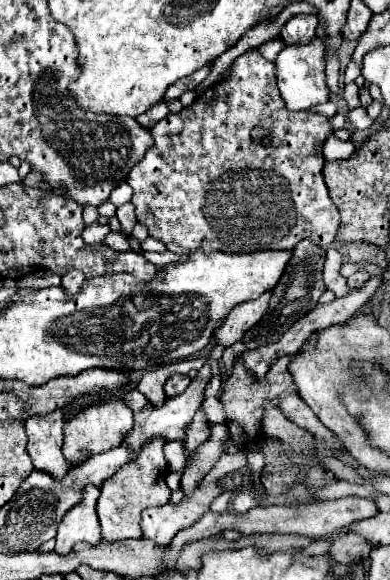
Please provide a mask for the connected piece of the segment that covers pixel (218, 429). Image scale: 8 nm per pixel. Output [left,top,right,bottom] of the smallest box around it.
[181,424,229,500]

